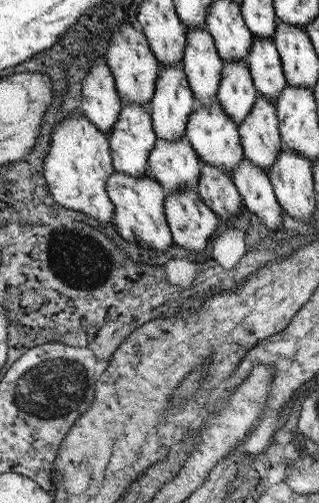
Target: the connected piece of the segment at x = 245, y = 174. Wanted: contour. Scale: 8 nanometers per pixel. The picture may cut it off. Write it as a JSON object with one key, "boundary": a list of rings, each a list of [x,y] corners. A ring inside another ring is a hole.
{"boundary":[[[243,158],[239,166],[231,172],[233,184],[237,186],[241,194],[241,204],[247,214],[255,214],[257,220],[261,220],[269,230],[277,232],[281,228],[281,210],[275,202],[277,196],[273,196],[273,190],[267,180],[267,172],[255,166],[251,160]]]}

